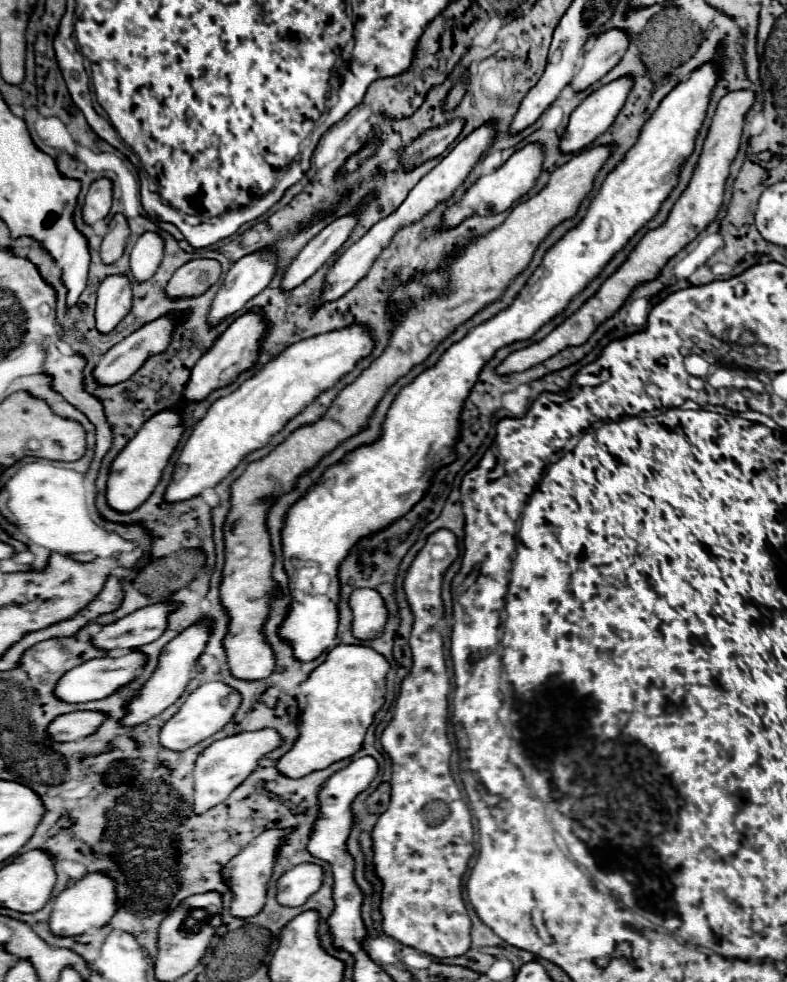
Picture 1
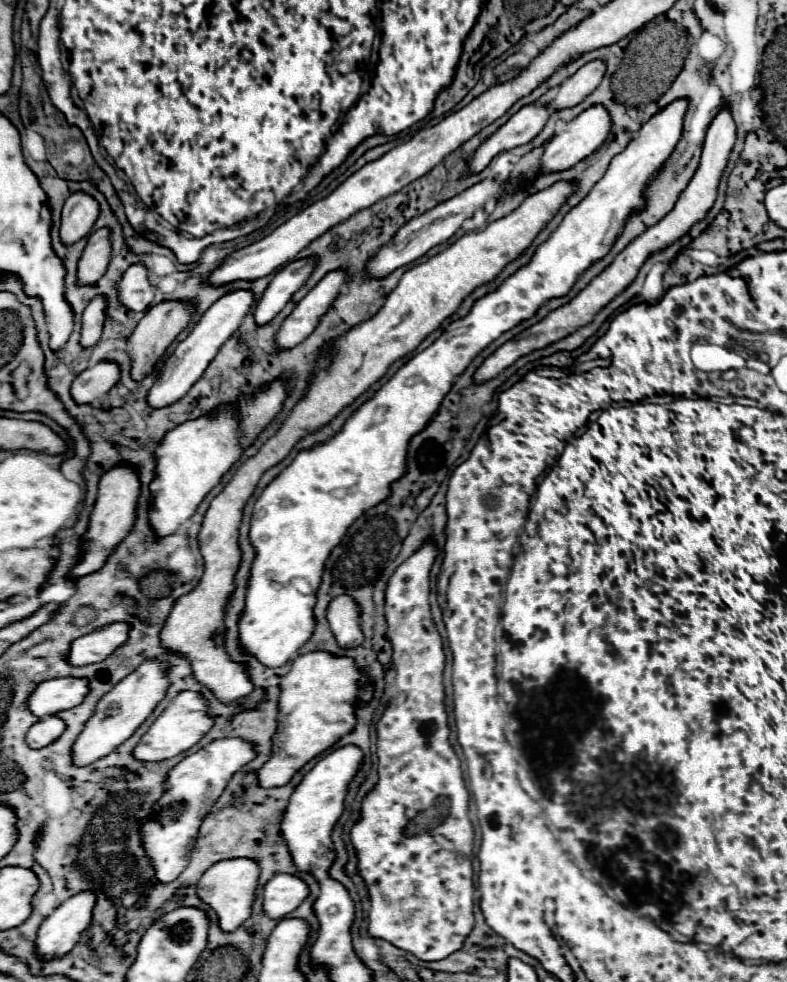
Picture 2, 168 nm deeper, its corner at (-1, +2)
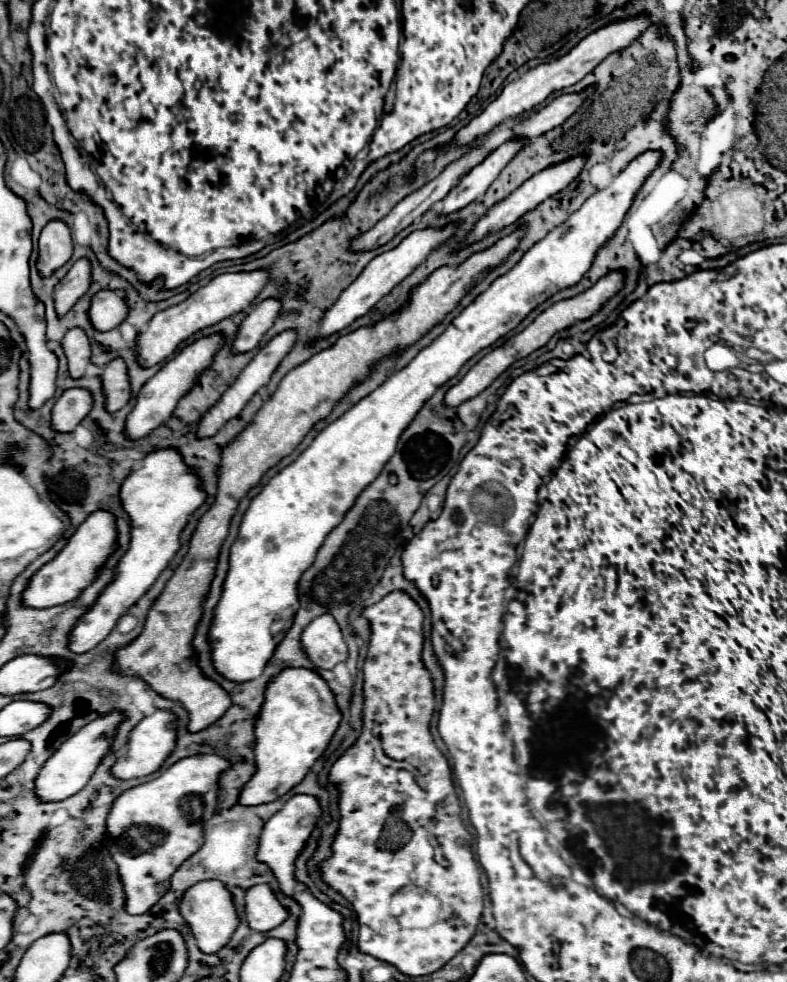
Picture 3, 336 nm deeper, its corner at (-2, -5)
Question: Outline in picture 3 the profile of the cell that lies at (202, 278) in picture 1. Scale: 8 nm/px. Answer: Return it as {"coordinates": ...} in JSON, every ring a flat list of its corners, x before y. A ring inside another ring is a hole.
{"coordinates":[[121,358,111,360,101,374,101,384,105,392,105,410,117,412,121,410,131,398,131,386,127,378,127,368]]}

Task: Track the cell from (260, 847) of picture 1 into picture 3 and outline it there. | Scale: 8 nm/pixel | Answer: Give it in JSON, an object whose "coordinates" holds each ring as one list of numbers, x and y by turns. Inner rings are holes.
{"coordinates":[[203,880,203,882,191,886,181,898,179,912,181,912,183,920,189,924,199,950,205,954,219,952,229,942,231,934,235,932,235,928,239,924,239,918,235,914,233,902,231,902,231,894,217,880]]}

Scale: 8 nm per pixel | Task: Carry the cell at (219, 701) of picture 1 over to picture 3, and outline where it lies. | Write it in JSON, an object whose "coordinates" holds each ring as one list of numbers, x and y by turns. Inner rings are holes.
{"coordinates":[[155,710,155,714,143,718,127,736,127,746,119,752,117,762,111,766,111,776,117,780,143,778,161,768,165,758,171,754,171,744,175,744,175,714,167,710]]}

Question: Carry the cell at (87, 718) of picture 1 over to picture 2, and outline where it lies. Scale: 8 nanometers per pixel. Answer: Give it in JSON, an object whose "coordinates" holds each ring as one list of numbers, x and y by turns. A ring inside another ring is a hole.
{"coordinates":[[48,715,44,717,42,721,34,723,30,729,28,729,28,735,26,735,26,743,32,747,32,749,42,749,50,743,54,743,62,733,66,731,66,723,56,717,56,715]]}

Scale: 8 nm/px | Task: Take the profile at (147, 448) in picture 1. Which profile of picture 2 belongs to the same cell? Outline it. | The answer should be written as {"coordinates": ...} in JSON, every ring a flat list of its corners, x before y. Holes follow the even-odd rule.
{"coordinates":[[118,463,102,475,96,505,90,515,90,527,84,537,86,555,78,563,78,567,70,573,72,577,80,577,86,573,98,571,104,565,104,561,108,559,108,555,112,553,112,549,130,533,130,529,134,527,134,521,136,521,136,505,138,505,140,489,142,489,142,485,140,485,140,477,138,477,138,467,132,463]]}

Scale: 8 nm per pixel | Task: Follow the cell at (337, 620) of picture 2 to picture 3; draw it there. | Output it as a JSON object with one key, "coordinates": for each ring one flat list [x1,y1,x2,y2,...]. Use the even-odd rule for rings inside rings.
{"coordinates":[[331,616,315,618,301,632,301,650,317,668,323,670,333,670,333,666,347,660,347,644]]}

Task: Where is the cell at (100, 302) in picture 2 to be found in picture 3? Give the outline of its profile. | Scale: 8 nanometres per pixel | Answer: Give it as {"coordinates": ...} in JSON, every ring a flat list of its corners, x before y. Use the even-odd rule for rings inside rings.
{"coordinates":[[73,328,71,332,67,332,63,336,61,346,63,346,63,352,69,362,69,376,83,378,85,368,89,364,89,356,91,356,91,348,89,348,89,340,87,340,85,332,79,328]]}

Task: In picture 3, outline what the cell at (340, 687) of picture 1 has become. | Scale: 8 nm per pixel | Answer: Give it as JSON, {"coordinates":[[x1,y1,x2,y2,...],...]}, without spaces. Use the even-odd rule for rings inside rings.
{"coordinates":[[283,668,265,688,265,700,255,718,255,774,243,786,239,804,259,806,273,802,295,788,313,762,329,746,341,714,327,682,307,668]]}

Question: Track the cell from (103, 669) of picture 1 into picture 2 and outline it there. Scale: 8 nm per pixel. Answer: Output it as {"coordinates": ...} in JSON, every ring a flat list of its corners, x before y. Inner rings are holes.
{"coordinates":[[60,677,42,681,32,695,28,697,26,705,36,717,56,715,60,711,72,709,84,701,90,691,88,677]]}

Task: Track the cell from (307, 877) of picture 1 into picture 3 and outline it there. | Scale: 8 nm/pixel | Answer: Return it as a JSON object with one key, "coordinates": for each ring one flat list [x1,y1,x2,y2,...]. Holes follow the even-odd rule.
{"coordinates":[[267,884,251,886,245,892,245,918,251,930,269,932,287,918,287,910,279,904]]}

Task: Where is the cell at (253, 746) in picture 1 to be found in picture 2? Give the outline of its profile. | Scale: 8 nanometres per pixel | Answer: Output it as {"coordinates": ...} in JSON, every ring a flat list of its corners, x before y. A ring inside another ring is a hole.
{"coordinates":[[216,739,196,753,184,757,166,777,166,793,158,801,156,819,142,825,142,843,152,859,156,877,160,881,174,881,190,861,198,829,204,817,210,813,216,799,226,789,228,781,236,771,240,771,248,761,258,755,256,747,246,739]]}

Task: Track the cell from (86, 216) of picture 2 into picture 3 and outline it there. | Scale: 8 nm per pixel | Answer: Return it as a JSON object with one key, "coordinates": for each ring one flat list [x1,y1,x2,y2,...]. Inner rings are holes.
{"coordinates":[[51,220,39,236,39,256,37,256,37,272,41,278,51,276,55,270,59,270,73,254,73,242,71,242,71,230,59,222]]}

